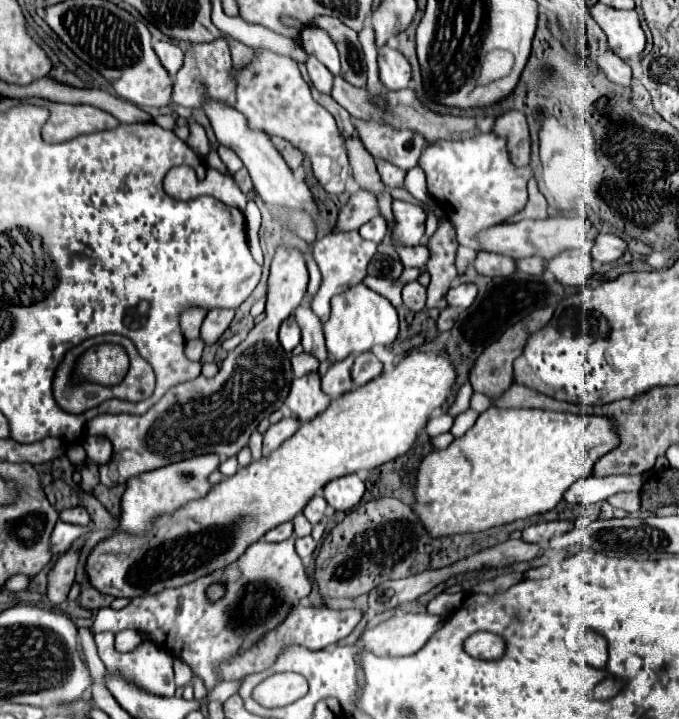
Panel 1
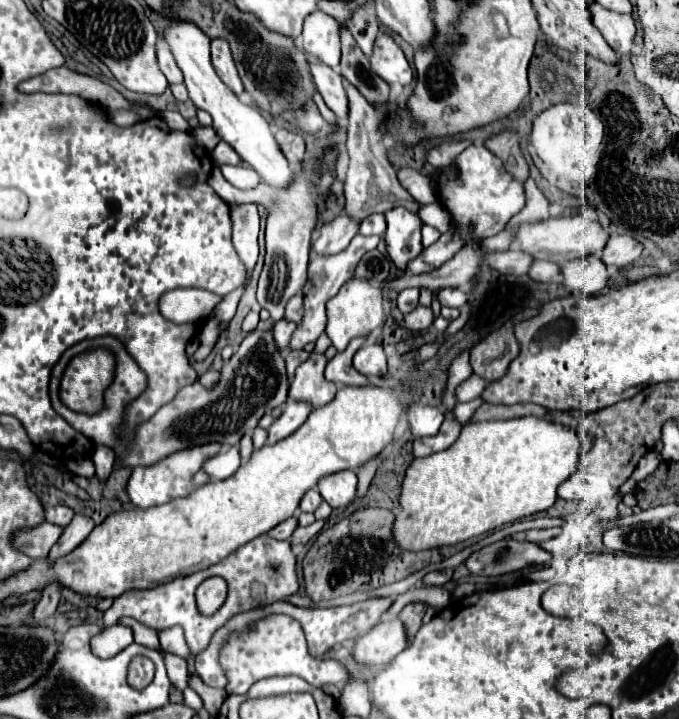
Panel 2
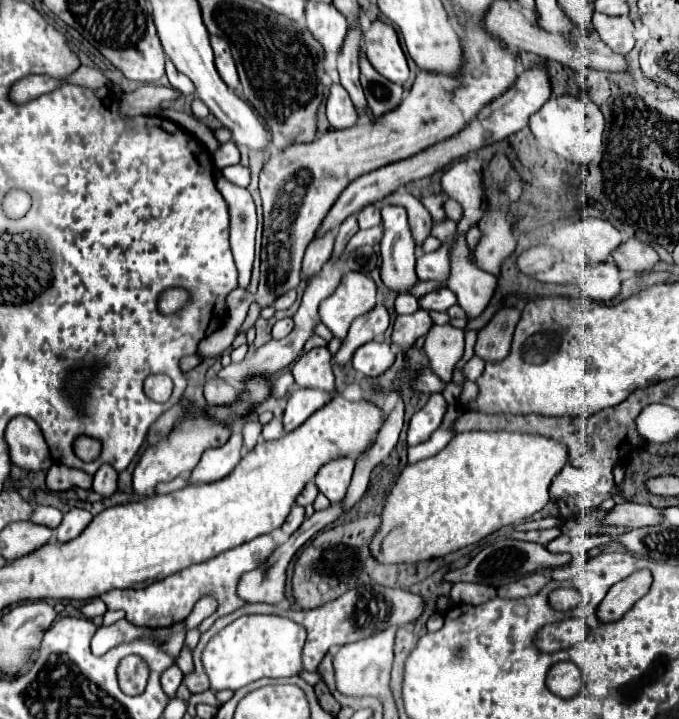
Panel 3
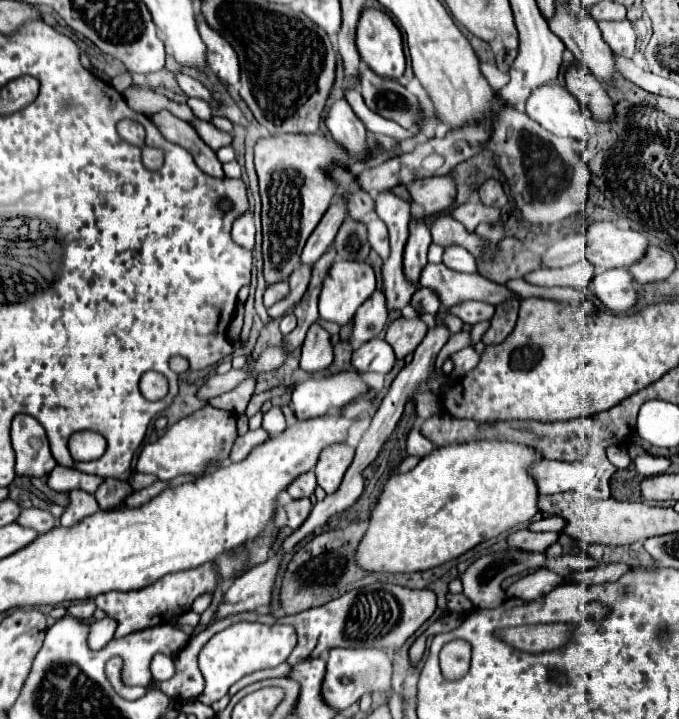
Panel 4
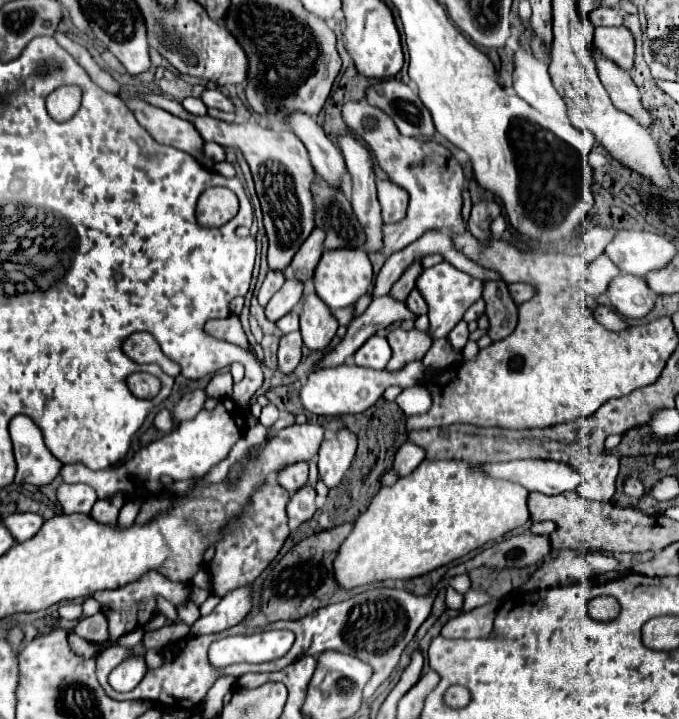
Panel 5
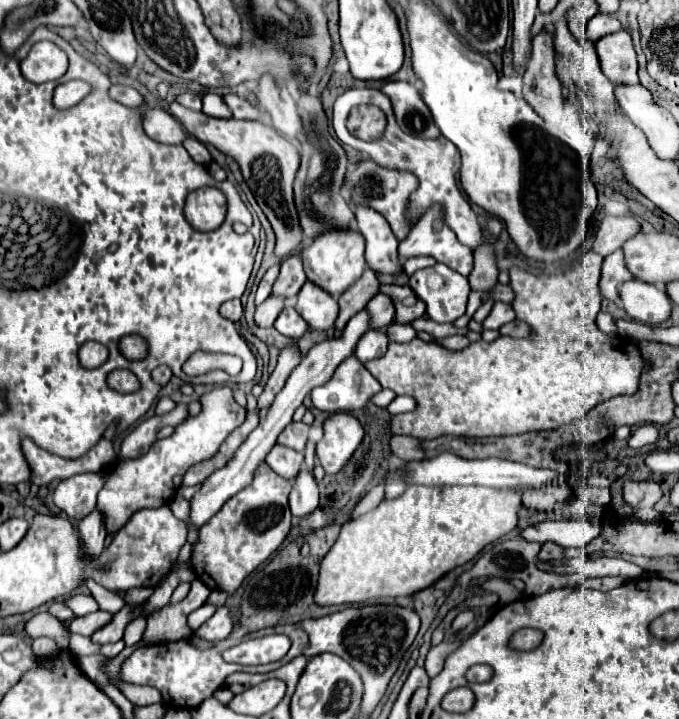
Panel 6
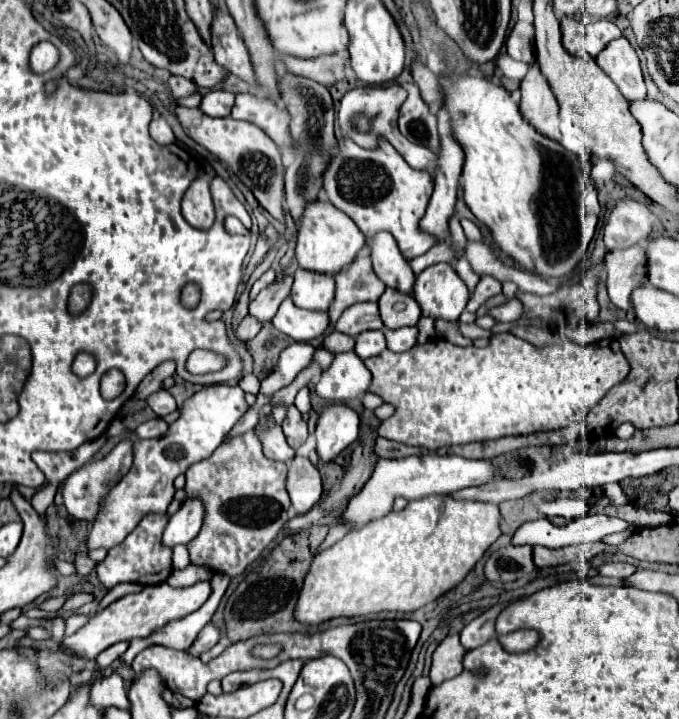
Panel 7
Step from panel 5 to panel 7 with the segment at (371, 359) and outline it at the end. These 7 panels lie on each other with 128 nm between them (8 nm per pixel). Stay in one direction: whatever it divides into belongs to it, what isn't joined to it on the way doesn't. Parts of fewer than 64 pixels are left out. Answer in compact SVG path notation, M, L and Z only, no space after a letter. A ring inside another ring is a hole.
M380 330L364 332L364 334L358 334L358 336L356 336L354 352L356 352L362 360L372 358L372 356L378 356L382 350L386 350L386 340L384 340L384 334L382 334Z

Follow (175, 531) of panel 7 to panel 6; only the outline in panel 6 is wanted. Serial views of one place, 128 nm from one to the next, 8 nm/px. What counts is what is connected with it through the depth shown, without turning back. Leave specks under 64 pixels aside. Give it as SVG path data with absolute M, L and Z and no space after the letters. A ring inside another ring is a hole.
M366 310L358 312L344 328L342 332L342 338L332 338L332 340L326 340L326 342L320 342L316 344L304 358L302 362L294 368L294 372L290 374L286 386L282 388L282 392L276 396L276 400L272 402L272 406L268 408L268 416L264 420L260 420L258 428L246 438L246 442L236 450L234 458L220 470L216 470L200 488L200 492L194 494L194 498L190 500L192 504L192 512L190 512L190 520L194 526L202 526L206 524L220 508L222 504L232 498L234 494L238 494L242 488L250 486L252 484L252 478L256 474L256 470L260 468L260 464L266 460L268 452L276 446L276 438L278 434L292 422L292 414L294 410L302 404L304 396L308 396L316 386L324 384L326 380L330 380L330 376L334 374L334 370L338 368L340 362L344 362L346 358L350 358L354 354L354 348L358 344L358 340L364 336L364 332L370 330L370 316Z

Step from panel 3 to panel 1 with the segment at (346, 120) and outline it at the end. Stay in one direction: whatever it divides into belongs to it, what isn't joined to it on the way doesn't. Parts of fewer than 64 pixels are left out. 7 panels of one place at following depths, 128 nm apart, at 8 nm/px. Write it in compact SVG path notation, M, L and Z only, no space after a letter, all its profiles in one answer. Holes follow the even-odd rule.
M308 56L308 60L306 60L306 68L308 68L308 76L310 76L312 84L314 84L320 92L330 94L332 78L334 78L334 76L330 74L330 70L328 70L320 60L316 60L314 56Z

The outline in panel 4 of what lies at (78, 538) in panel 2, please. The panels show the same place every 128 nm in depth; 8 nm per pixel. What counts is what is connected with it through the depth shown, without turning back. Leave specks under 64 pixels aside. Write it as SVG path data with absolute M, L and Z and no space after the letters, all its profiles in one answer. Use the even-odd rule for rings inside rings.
M72 490L70 492L70 504L60 518L60 526L72 528L74 524L84 520L86 516L92 516L96 510L98 510L98 504L96 504L94 494L88 494L84 490Z

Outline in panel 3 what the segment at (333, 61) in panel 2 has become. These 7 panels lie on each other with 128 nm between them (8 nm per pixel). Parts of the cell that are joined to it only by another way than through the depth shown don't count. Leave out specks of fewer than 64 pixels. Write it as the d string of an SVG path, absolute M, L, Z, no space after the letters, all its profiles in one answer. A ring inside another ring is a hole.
M312 2L306 8L306 28L328 56L340 52L348 32L348 22L332 4Z

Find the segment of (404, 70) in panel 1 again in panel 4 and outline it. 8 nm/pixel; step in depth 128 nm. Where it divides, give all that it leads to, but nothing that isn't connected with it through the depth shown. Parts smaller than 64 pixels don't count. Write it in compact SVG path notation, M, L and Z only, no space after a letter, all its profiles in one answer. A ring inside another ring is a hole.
M366 8L356 30L356 46L362 60L384 78L398 80L406 70L402 34L388 14Z

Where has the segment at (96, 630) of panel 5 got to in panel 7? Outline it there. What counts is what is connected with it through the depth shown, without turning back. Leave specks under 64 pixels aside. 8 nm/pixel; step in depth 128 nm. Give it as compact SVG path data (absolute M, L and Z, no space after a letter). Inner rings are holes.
M68 616L66 618L66 636L78 632L88 620L90 620L90 616Z

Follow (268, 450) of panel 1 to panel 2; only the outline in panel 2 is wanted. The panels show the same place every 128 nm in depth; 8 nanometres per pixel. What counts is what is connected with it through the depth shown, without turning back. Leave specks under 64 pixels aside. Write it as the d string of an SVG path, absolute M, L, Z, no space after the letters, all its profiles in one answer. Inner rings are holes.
M288 400L288 406L282 416L268 428L268 444L276 444L296 432L306 422L310 410L312 408L308 408L308 404L296 404L294 400Z

